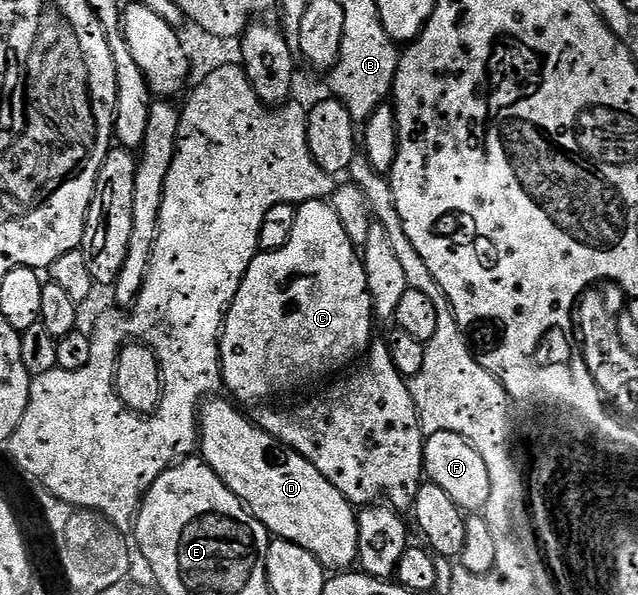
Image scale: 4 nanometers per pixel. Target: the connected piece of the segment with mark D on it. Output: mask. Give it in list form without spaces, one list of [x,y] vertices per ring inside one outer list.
[[[207,399],[200,409],[201,459],[224,481],[228,490],[232,490],[232,494],[241,498],[253,516],[270,531],[271,537],[304,546],[304,550],[308,550],[308,554],[316,557],[327,570],[349,569],[358,558],[358,512],[355,505],[346,500],[344,494],[340,494],[340,490],[336,490],[336,486],[332,486],[332,482],[308,462],[308,458],[259,428],[247,413],[245,416],[238,409],[241,407],[237,403],[218,399]]]

